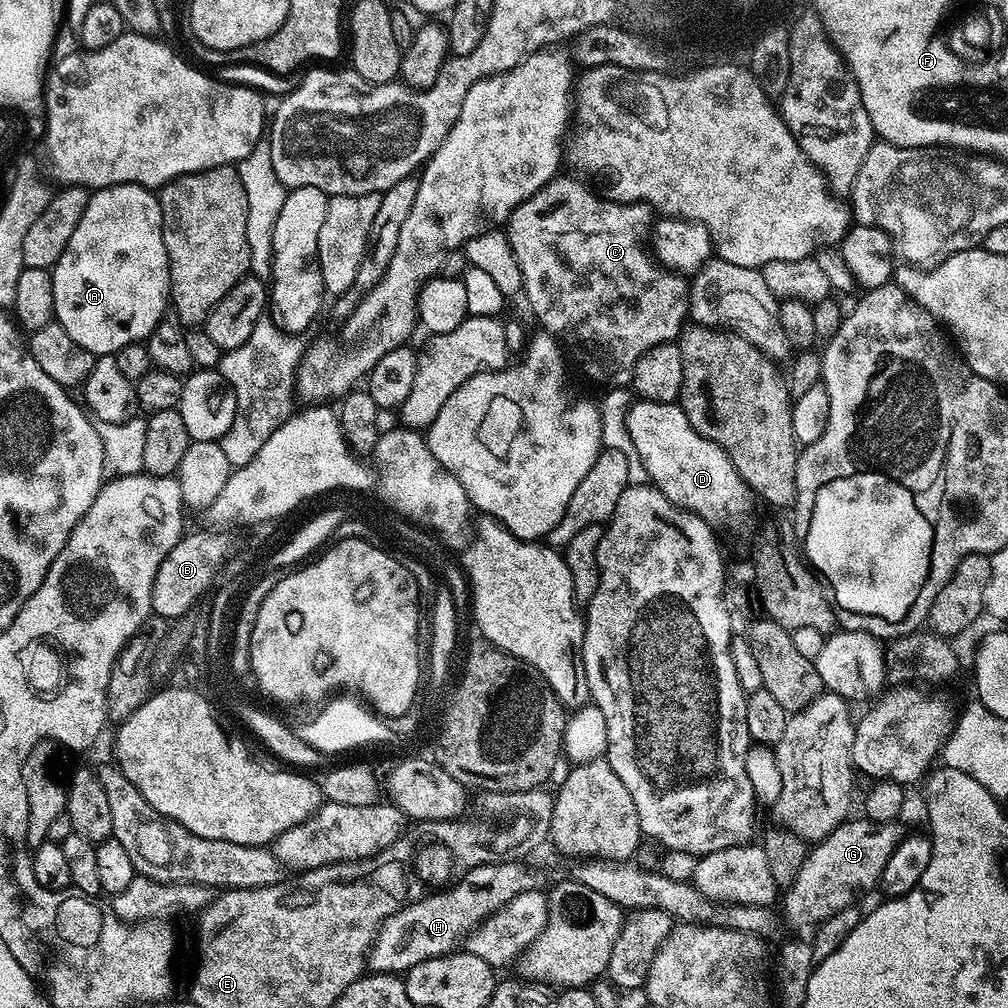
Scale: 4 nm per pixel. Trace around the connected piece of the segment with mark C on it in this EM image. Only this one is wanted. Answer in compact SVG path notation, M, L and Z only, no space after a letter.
M557 175L546 186L539 188L530 198L523 202L510 213L506 221L506 235L510 244L510 250L514 252L514 258L518 262L518 270L522 272L522 296L528 299L532 312L536 315L539 327L547 331L548 335L560 342L560 347L566 353L567 359L572 360L593 380L603 386L628 386L632 383L634 366L646 350L650 350L659 344L673 343L679 337L688 314L688 291L690 284L681 273L673 272L665 268L663 264L654 259L649 248L650 233L654 227L654 209L651 204L628 204L621 200L609 200L607 195L591 192L580 180L572 176Z

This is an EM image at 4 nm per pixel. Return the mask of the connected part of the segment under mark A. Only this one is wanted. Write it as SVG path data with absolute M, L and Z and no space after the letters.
M116 184L113 188L95 189L88 197L86 214L82 214L78 227L74 229L74 234L70 237L70 242L66 242L66 250L62 250L62 258L51 268L52 281L54 282L54 317L55 323L60 324L86 350L90 350L92 355L110 356L122 346L130 346L147 341L148 336L158 326L158 322L163 320L170 308L170 297L172 295L172 283L170 282L170 266L168 265L168 255L166 254L166 242L162 238L162 210L160 209L160 198L155 191L143 188L140 184Z

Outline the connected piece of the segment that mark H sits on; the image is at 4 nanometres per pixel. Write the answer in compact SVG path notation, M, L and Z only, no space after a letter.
M511 860L505 864L480 866L468 875L470 882L454 884L447 890L433 891L428 894L432 896L425 900L407 903L388 917L376 933L366 961L367 967L376 974L406 974L418 966L418 962L456 952L485 921L507 907L514 898L523 892L534 892L545 887L543 878L526 865Z

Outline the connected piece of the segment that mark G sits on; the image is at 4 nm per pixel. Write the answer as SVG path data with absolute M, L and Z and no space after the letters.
M849 818L825 840L813 843L807 849L807 856L797 877L783 893L785 918L796 928L811 929L838 914L843 908L853 907L863 892L879 885L880 875L882 870L886 870L890 854L894 854L901 842L900 826L896 822L875 824L867 818Z

